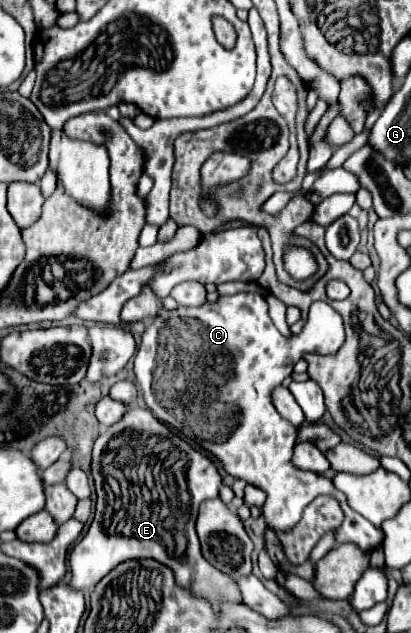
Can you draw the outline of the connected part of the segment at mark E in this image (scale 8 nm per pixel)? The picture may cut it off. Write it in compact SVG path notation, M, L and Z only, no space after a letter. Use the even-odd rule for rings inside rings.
M130 408L118 424L106 428L98 436L94 456L98 456L98 462L92 462L92 478L98 492L96 514L86 536L70 550L72 580L68 586L86 590L124 560L154 558L174 570L180 586L208 596L214 604L222 598L238 602L232 578L202 558L194 530L198 504L218 498L218 488L222 486L214 462L170 432L146 408Z

